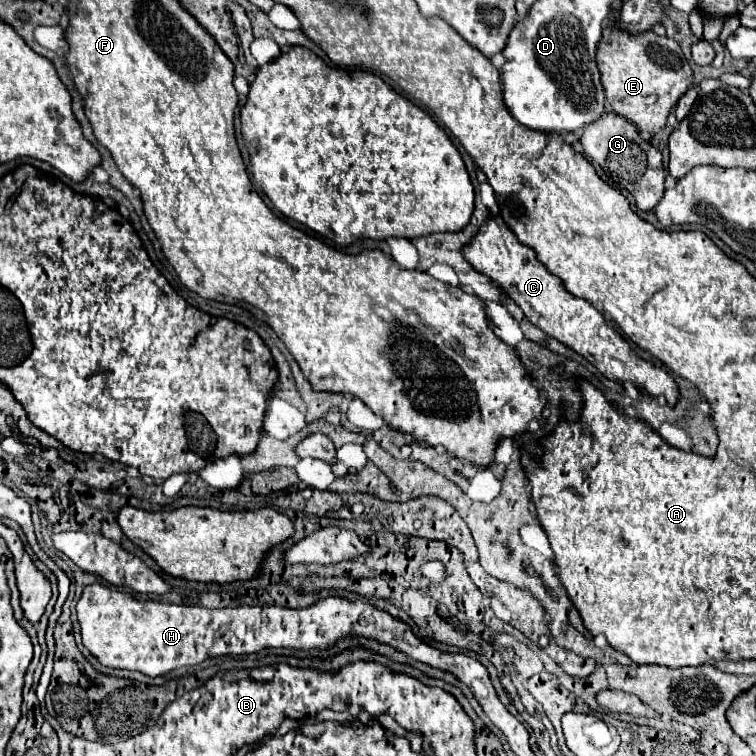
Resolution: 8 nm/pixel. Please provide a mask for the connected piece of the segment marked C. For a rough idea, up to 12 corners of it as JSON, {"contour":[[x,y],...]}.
{"contour":[[501,217],[463,249],[533,325],[671,407],[673,375],[571,295]]}

